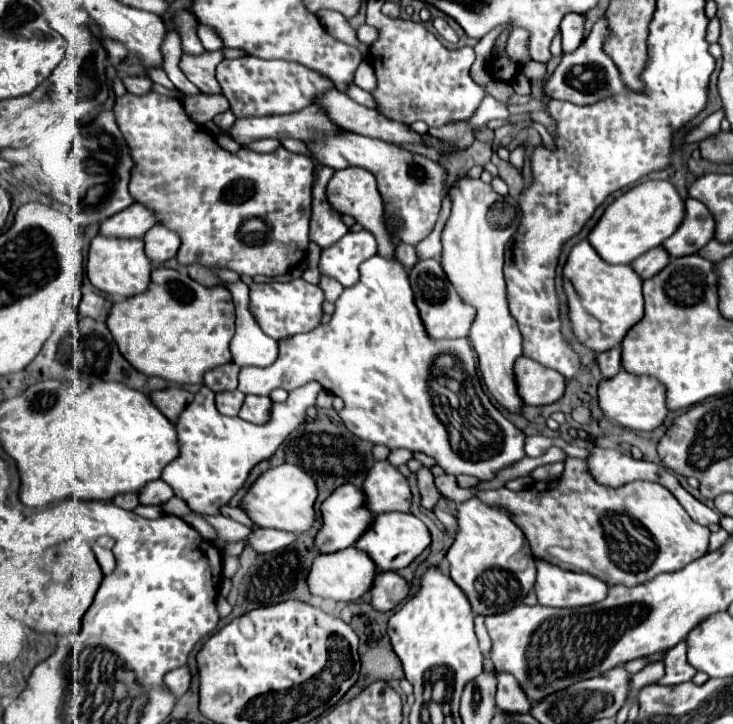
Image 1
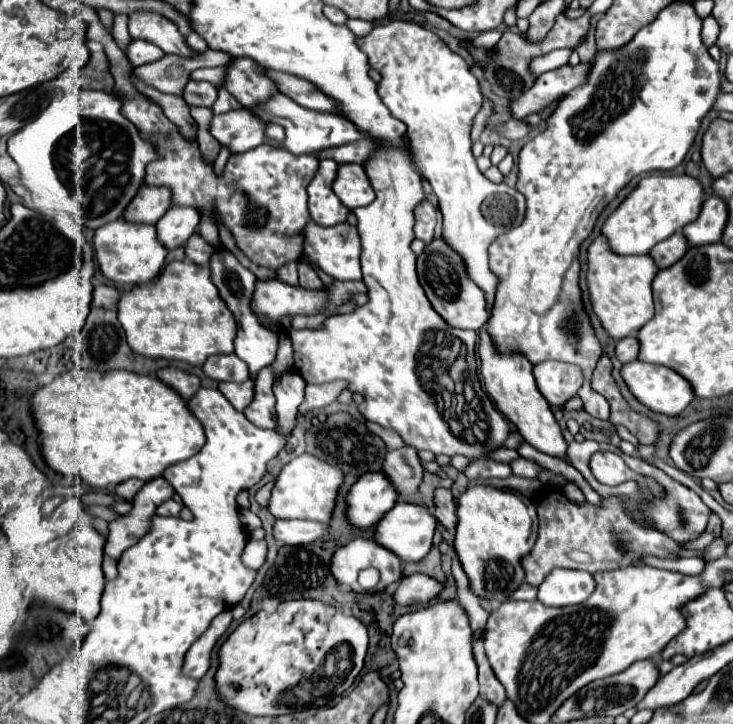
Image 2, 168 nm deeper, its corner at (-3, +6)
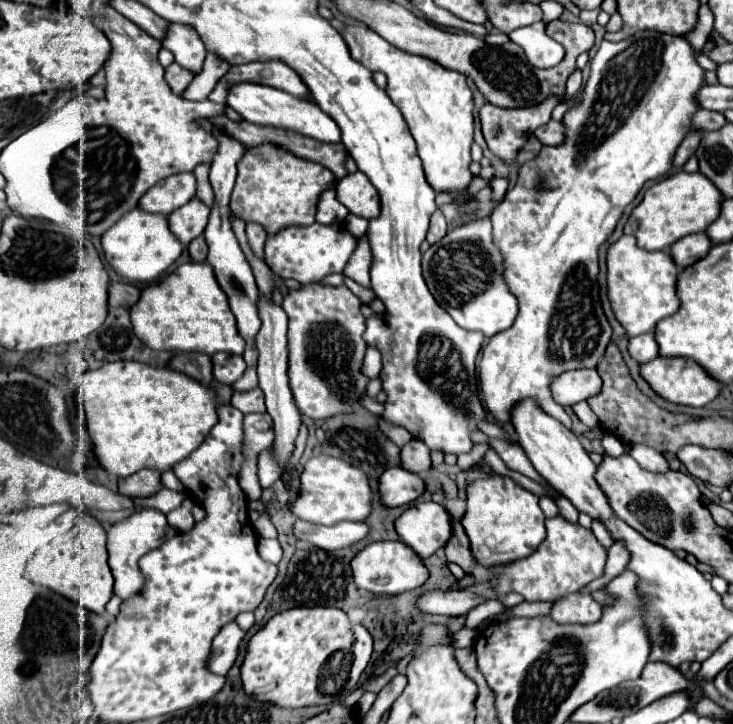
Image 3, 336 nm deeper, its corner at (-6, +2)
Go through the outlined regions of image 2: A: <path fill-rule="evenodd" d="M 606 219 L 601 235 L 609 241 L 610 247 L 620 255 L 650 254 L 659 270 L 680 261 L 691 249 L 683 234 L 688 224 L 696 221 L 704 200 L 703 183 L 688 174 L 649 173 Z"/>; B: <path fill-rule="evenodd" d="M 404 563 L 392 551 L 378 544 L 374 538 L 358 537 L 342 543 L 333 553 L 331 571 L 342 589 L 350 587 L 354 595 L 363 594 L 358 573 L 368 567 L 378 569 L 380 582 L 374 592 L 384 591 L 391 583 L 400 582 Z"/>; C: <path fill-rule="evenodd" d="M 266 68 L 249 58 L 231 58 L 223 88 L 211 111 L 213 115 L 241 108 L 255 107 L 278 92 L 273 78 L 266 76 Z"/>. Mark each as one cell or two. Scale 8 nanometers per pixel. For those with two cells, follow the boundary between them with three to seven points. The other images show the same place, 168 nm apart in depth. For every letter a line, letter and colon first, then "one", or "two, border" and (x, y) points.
A: two, border (682, 232), (676, 232), (661, 240), (649, 253)
B: one
C: two, border (222, 88), (225, 88), (242, 107)

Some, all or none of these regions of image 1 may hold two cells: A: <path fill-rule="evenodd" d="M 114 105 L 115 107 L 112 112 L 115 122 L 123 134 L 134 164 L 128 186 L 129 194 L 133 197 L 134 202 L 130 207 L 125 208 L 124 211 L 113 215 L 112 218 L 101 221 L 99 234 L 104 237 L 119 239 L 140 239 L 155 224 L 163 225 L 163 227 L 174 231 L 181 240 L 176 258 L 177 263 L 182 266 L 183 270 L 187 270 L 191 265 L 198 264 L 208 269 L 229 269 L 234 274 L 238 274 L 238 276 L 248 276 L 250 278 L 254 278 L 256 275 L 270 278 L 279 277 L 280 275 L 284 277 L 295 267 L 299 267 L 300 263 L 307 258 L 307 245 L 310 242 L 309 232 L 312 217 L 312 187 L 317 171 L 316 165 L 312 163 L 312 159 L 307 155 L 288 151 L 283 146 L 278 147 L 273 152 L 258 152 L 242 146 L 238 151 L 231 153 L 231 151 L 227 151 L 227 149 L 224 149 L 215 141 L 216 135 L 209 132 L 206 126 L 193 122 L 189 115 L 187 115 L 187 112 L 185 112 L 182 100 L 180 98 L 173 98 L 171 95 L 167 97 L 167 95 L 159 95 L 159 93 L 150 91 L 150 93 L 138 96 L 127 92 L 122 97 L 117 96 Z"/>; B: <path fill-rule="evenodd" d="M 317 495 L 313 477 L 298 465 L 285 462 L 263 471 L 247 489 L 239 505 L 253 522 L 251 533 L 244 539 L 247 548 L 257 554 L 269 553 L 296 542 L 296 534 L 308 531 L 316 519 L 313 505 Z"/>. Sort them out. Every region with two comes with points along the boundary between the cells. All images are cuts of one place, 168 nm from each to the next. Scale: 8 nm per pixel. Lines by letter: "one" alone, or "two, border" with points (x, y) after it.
A: two, border (134, 202), (140, 202), (145, 206), (152, 213), (156, 223)
B: two, border (253, 527), (277, 528), (292, 531), (295, 534)

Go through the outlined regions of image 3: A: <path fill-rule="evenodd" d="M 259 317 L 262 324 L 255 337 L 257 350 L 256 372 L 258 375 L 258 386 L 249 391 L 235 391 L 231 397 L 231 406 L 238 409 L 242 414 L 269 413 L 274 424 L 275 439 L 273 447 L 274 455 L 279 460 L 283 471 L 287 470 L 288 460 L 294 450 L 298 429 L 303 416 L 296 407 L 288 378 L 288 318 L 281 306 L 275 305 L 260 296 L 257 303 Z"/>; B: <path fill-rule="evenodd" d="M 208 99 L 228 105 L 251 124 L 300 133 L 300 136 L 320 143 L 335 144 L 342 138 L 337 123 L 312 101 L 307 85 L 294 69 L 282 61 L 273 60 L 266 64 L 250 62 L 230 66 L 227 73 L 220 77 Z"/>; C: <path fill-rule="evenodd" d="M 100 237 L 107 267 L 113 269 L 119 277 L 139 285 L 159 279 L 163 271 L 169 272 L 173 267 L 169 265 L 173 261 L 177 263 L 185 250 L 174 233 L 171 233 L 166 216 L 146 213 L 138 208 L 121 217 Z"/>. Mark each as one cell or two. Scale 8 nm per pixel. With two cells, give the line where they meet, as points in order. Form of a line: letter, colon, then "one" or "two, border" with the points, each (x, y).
A: two, border (257, 386), (262, 390), (263, 404), (266, 411)
B: two, border (311, 100), (299, 98), (280, 88), (267, 84), (238, 82), (228, 90), (226, 103)
C: one

